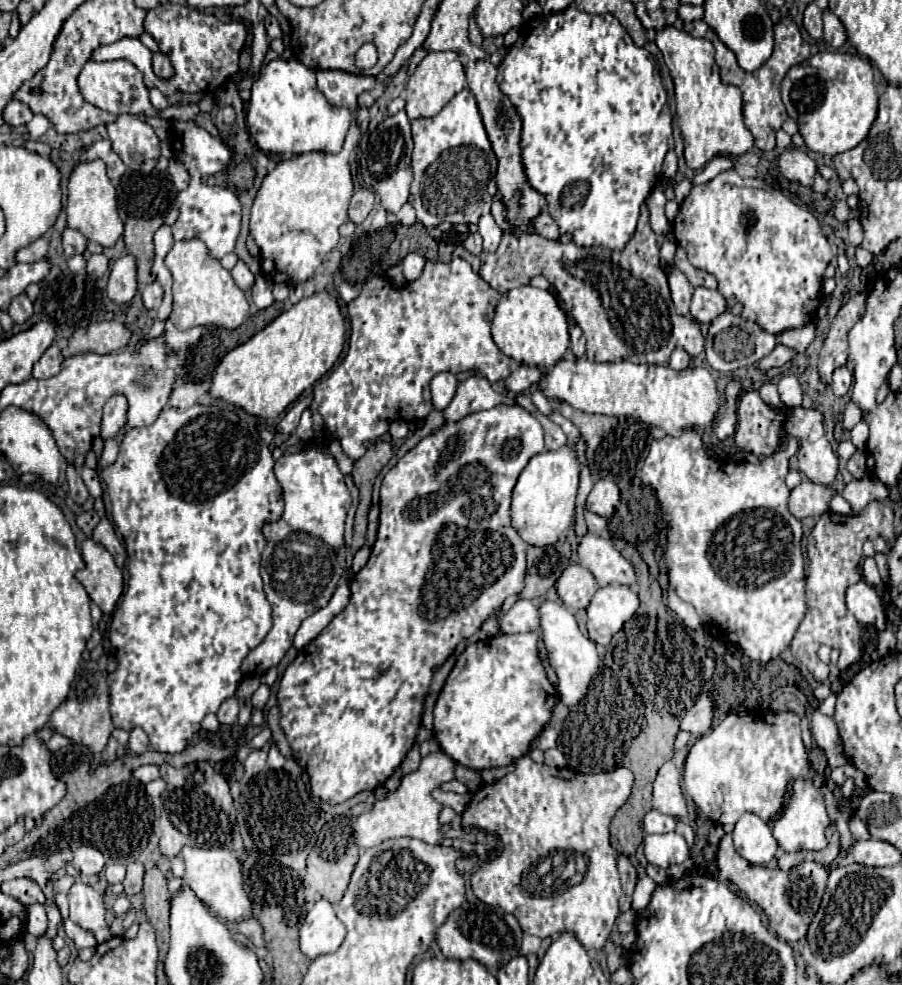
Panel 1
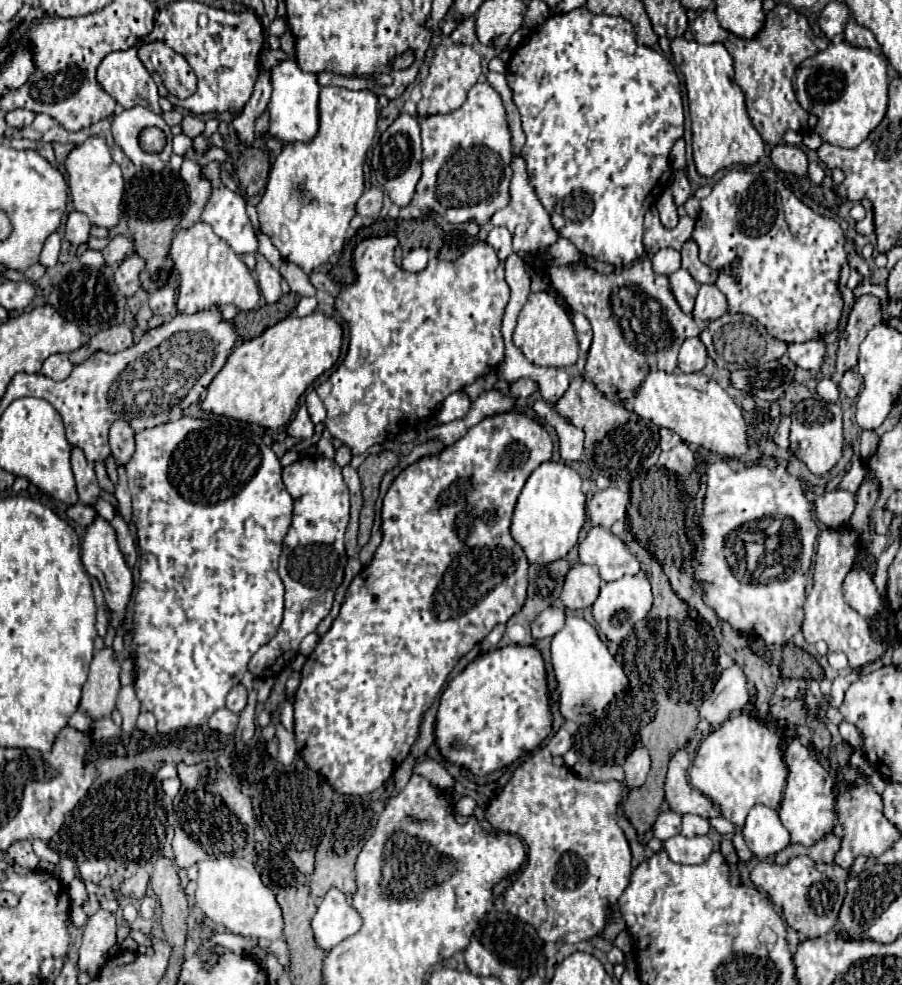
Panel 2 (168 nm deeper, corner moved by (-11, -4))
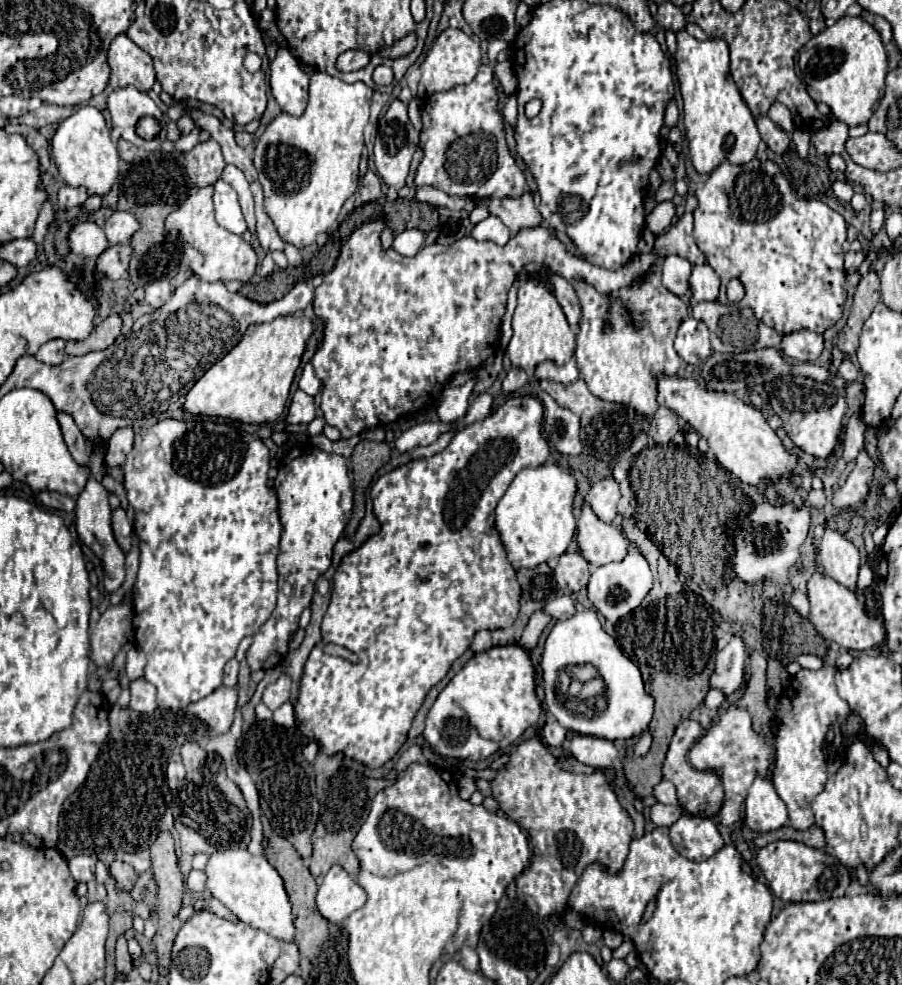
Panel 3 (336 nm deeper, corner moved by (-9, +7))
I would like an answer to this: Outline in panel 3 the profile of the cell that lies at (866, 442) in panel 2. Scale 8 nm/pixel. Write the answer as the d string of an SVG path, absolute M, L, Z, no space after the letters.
M865 449L856 458L856 469L848 475L846 483L834 493L832 505L836 509L848 509L852 505L858 505L870 491L872 477L874 477L874 461L868 457Z

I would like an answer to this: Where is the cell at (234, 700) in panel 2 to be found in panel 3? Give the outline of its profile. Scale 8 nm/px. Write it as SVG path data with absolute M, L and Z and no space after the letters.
M232 657L224 669L224 685L234 687L236 683L238 683L238 661L236 661L236 657Z

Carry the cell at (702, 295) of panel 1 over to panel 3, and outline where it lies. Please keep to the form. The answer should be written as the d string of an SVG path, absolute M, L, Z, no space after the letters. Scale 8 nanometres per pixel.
M708 263L704 265L694 265L692 275L690 275L690 289L692 289L692 299L694 301L716 301L718 289L720 289L720 279Z

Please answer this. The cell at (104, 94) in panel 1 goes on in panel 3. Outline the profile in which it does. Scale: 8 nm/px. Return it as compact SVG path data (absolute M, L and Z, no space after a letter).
M120 33L108 49L108 65L120 87L134 85L138 91L148 91L154 85L152 57L134 45L128 35Z

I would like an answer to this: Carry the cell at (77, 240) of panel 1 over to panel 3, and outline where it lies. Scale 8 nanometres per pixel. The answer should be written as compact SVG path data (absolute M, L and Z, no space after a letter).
M64 185L58 191L58 205L60 209L68 209L68 207L82 207L82 203L86 201L88 193L82 187L72 187L72 185Z

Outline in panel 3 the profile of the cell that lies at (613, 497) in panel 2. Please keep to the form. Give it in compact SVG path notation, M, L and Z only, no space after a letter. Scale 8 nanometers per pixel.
M602 479L590 487L588 503L600 521L612 523L616 517L616 507L620 499L620 487L614 479Z

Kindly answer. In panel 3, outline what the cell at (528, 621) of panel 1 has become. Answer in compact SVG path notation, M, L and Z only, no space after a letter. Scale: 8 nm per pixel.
M560 595L556 599L552 599L550 603L546 603L544 611L548 615L552 615L554 619L570 619L574 613L576 613L576 605L574 605L574 599L570 595Z

